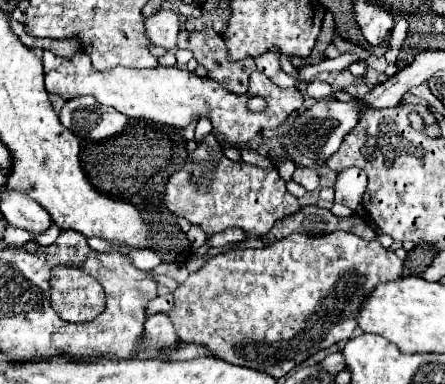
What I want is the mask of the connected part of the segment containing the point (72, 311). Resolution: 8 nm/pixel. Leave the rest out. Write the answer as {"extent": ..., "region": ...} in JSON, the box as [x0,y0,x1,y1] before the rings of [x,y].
{"extent":[51,268,105,322],"region":[[[79,268],[51,270],[51,306],[65,322],[91,322],[105,310],[103,286]]]}

